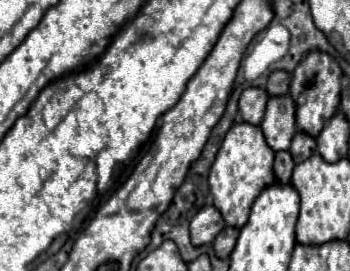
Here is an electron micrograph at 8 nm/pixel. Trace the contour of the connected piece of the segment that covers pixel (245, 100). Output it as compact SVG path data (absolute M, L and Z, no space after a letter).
M247 88L239 98L239 112L245 122L259 126L265 114L269 94L261 88Z

